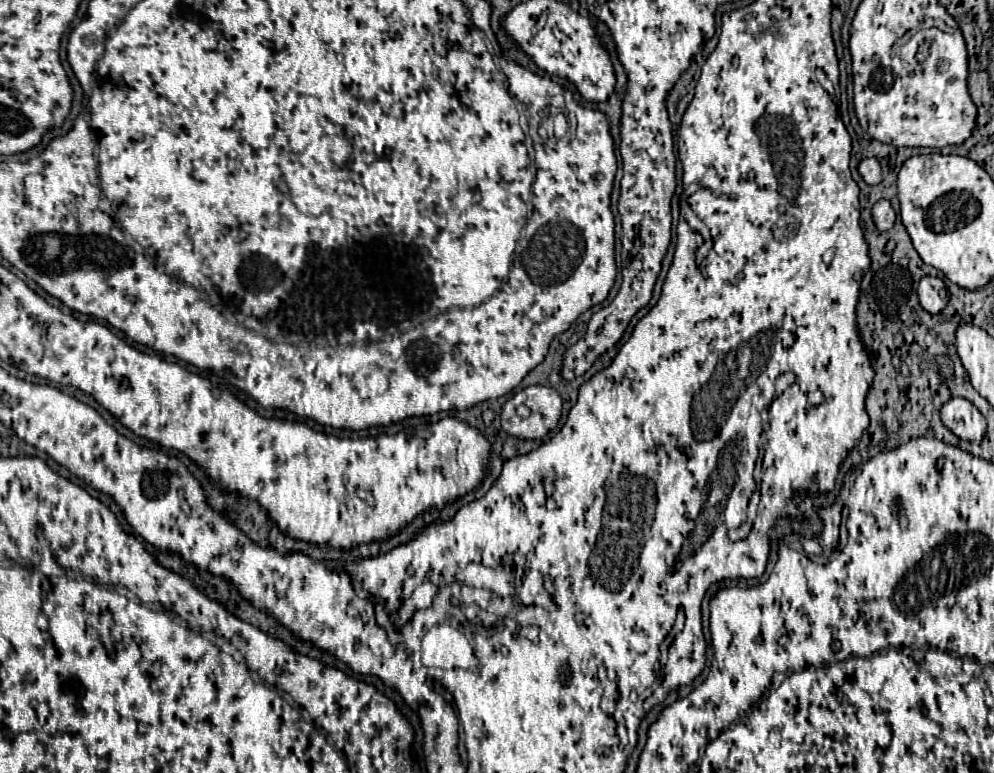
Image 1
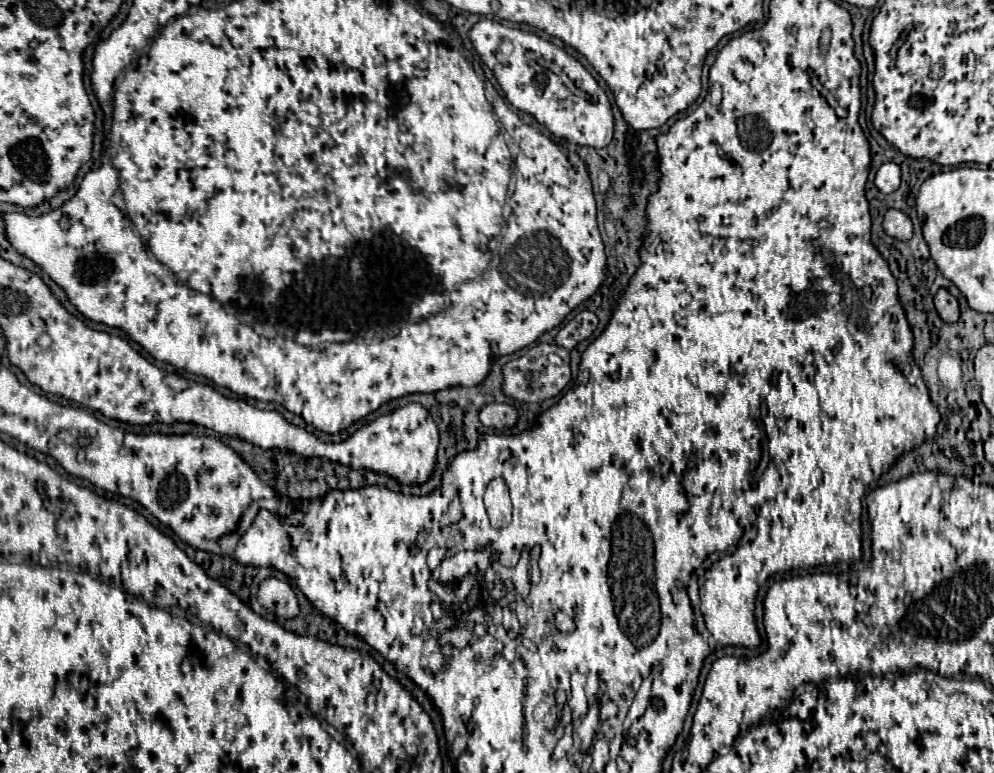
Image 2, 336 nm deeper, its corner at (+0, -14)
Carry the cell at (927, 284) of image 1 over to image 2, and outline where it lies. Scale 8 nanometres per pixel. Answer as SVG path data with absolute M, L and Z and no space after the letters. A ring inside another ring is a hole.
M946 288L938 290L938 294L934 296L934 306L936 306L936 310L944 322L956 322L960 318L958 300Z

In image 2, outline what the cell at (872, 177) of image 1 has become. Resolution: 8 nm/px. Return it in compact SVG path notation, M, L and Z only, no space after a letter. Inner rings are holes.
M894 162L882 164L880 170L878 170L878 174L876 174L874 184L876 184L878 190L884 192L884 194L894 192L894 190L900 186L900 166L894 164Z

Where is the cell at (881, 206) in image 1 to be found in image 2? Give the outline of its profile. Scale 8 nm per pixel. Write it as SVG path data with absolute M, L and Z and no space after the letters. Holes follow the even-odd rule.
M888 210L884 216L884 230L888 236L896 240L910 240L912 238L912 220L908 214L900 210Z

